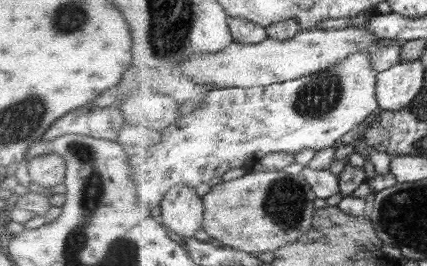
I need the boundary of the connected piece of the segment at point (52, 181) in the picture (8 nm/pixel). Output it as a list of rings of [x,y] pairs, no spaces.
[[[39,155],[28,160],[27,172],[31,182],[50,189],[63,183],[65,164],[58,155]]]

